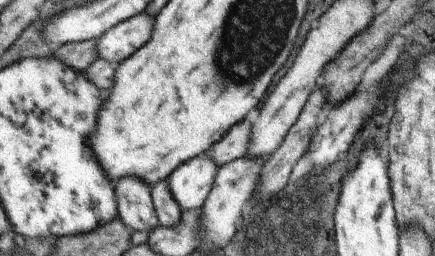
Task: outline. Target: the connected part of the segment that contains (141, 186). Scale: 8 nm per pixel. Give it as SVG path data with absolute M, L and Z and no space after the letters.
M119 178L115 185L117 214L132 232L149 231L159 226L150 197L147 183L139 182L139 178Z

